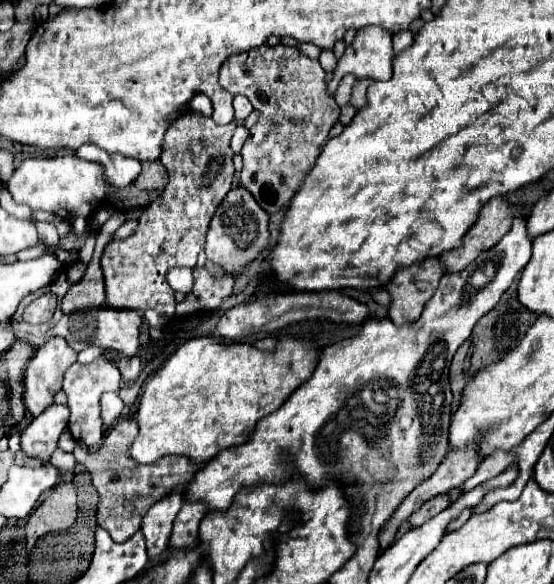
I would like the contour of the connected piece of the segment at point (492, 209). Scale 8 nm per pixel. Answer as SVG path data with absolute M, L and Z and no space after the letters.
M500 196L492 198L490 202L486 202L486 206L482 206L478 220L464 234L462 246L438 256L440 264L448 274L466 268L478 258L480 252L490 250L494 244L498 244L498 240L510 230L514 216L522 216L522 212L504 202Z

